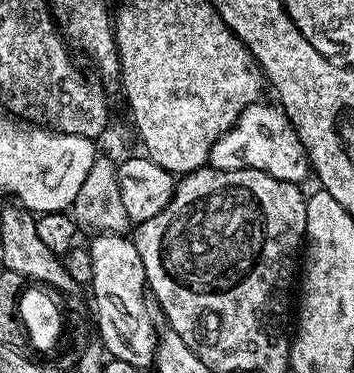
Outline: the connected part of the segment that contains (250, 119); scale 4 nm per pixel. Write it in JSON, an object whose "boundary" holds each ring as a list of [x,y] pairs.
{"boundary":[[[257,100],[245,108],[238,116],[236,123],[212,145],[208,157],[208,166],[214,170],[261,170],[278,180],[286,180],[297,184],[303,183],[304,177],[309,177],[310,163],[304,153],[304,145],[296,134],[292,121],[284,115],[279,105],[263,106],[263,101]]]}

